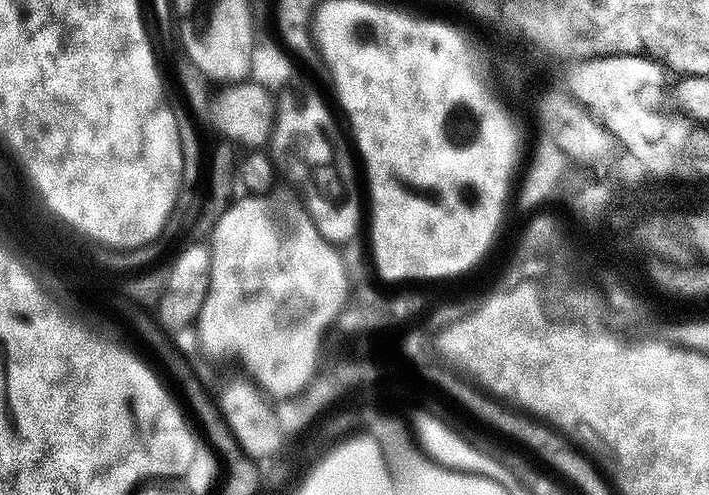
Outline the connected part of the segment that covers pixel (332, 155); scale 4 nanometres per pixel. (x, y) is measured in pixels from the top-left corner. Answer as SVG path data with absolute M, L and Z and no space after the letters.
M281 91L275 97L276 122L270 141L271 159L279 171L281 168L296 183L299 199L318 234L334 245L343 246L355 238L360 228L360 200L356 196L343 196L344 184L336 169L336 152L324 133L332 128L332 112L318 93L290 91Z

